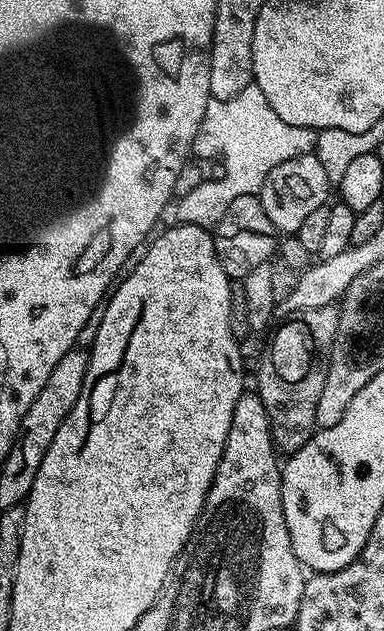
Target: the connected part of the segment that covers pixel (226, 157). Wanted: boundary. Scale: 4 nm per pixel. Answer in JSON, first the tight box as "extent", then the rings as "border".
{"extent":[172,83,317,229],"border":[[[255,83],[240,89],[236,97],[228,97],[228,101],[210,98],[200,121],[200,129],[196,129],[192,151],[202,159],[222,159],[226,176],[223,179],[207,178],[196,185],[192,193],[181,196],[172,207],[175,220],[207,229],[217,227],[220,217],[224,217],[228,205],[232,205],[236,197],[258,195],[268,173],[272,173],[276,165],[311,154],[317,143],[317,131],[304,125],[288,125],[288,121],[284,121],[284,117],[268,105],[268,97],[260,93]]]}

